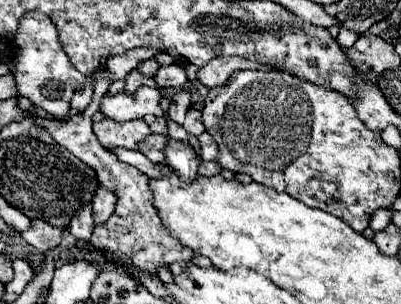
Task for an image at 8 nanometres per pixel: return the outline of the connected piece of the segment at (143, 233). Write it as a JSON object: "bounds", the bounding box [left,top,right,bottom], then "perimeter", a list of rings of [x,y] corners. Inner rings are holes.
{"bounds":[36,69,194,275],"perimeter":[[[98,69],[94,73],[96,83],[94,83],[94,97],[96,101],[92,101],[86,111],[70,117],[64,123],[58,121],[50,121],[50,119],[40,119],[36,117],[36,123],[40,123],[40,127],[44,127],[58,145],[66,147],[70,153],[74,153],[80,161],[84,161],[88,167],[92,167],[96,171],[98,181],[104,187],[110,187],[116,191],[118,195],[118,203],[114,213],[110,215],[110,219],[102,225],[96,225],[92,231],[92,239],[90,243],[96,249],[106,249],[110,253],[114,253],[114,259],[120,263],[126,263],[130,269],[134,271],[146,271],[156,275],[156,267],[162,263],[174,263],[174,261],[186,261],[190,263],[194,251],[180,245],[174,237],[168,235],[166,227],[162,225],[154,205],[152,205],[152,191],[148,189],[148,177],[144,173],[140,173],[136,167],[130,167],[122,161],[118,161],[110,151],[106,151],[100,141],[96,139],[94,131],[92,131],[92,115],[98,111],[100,107],[100,99],[104,95],[104,91],[108,91],[108,87],[112,85],[112,81],[106,77],[106,73],[102,69]]]}

